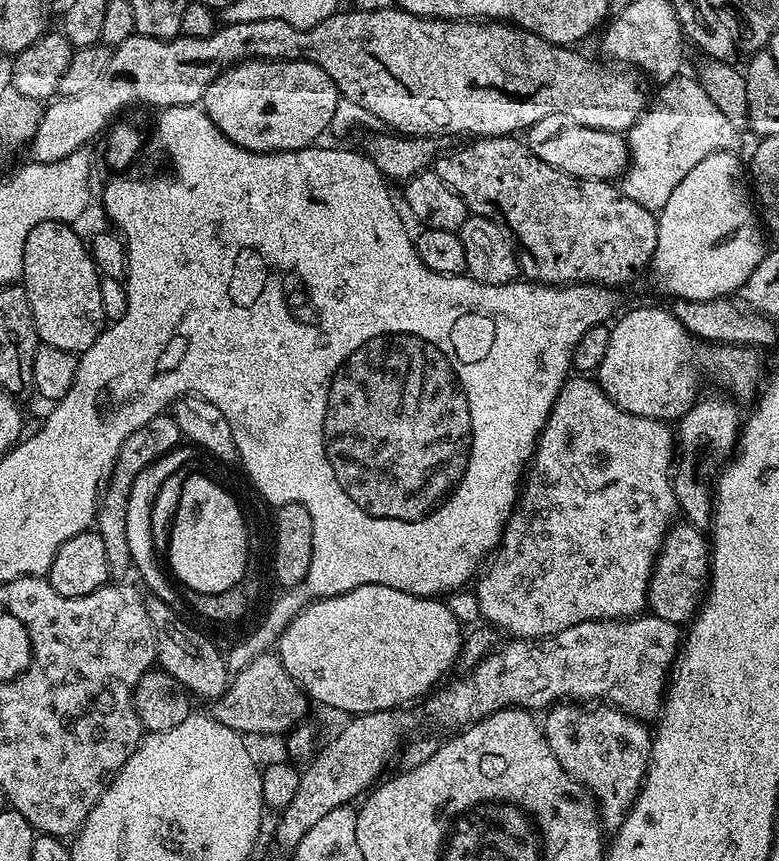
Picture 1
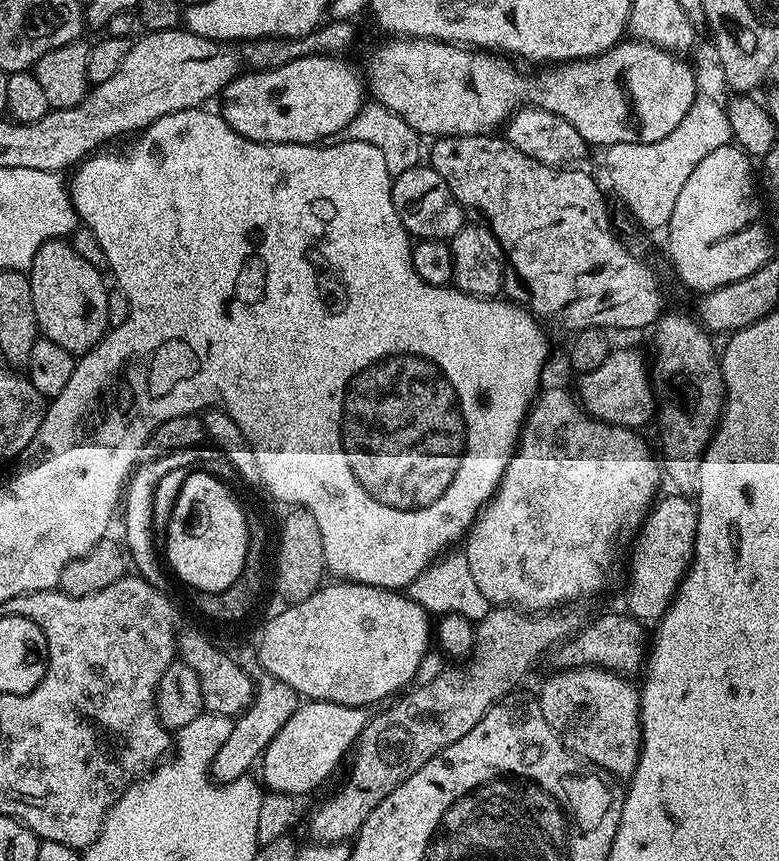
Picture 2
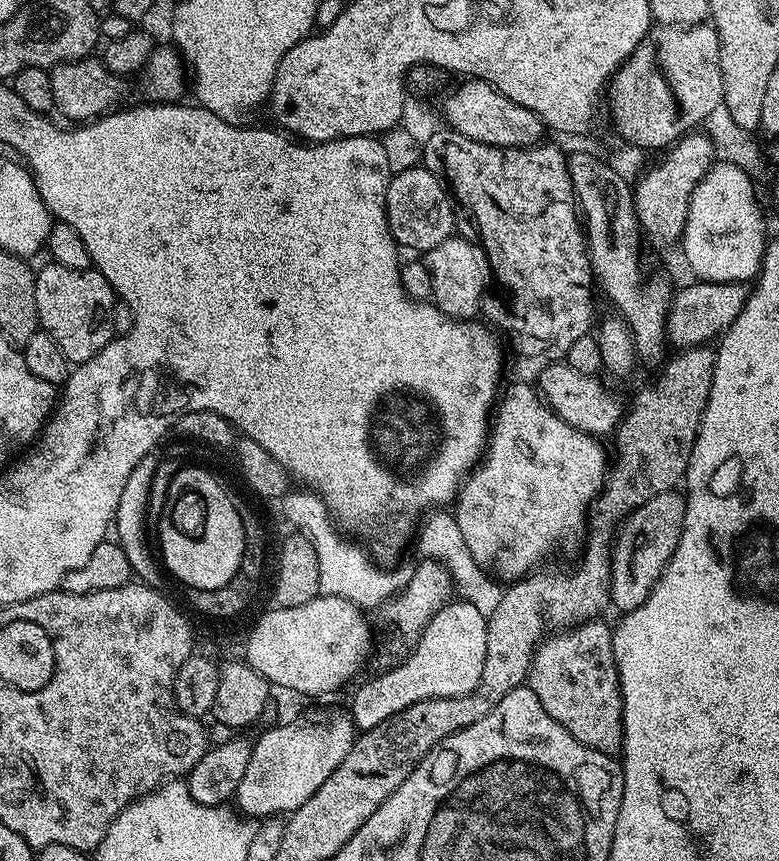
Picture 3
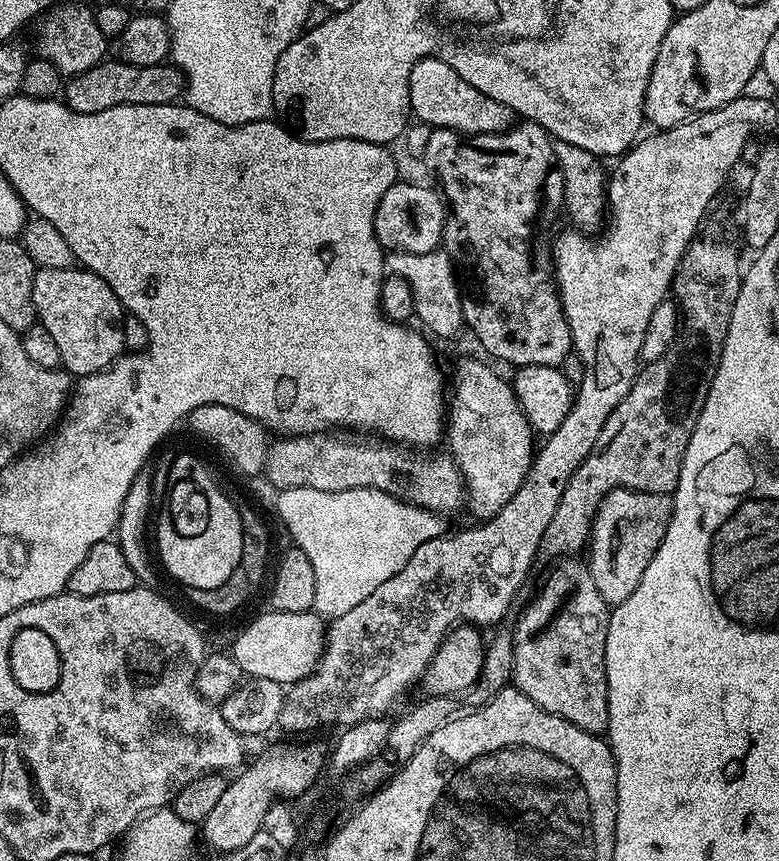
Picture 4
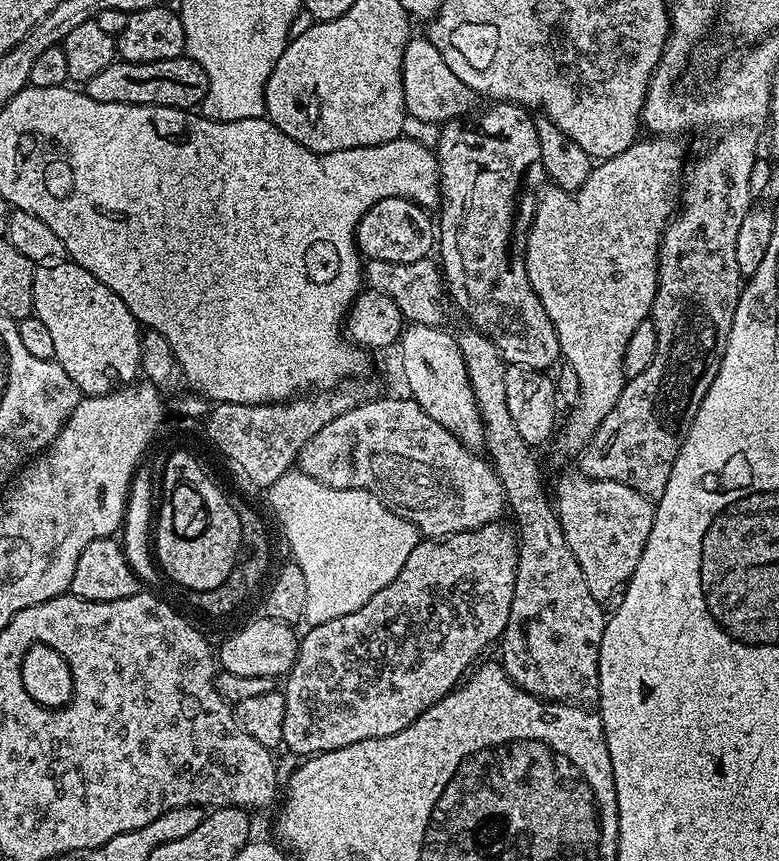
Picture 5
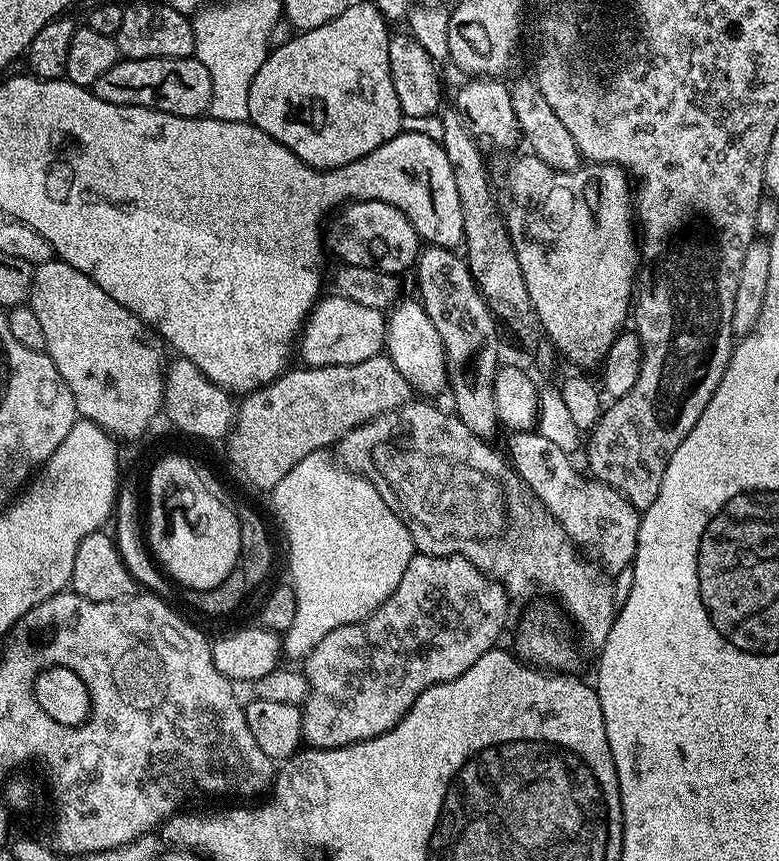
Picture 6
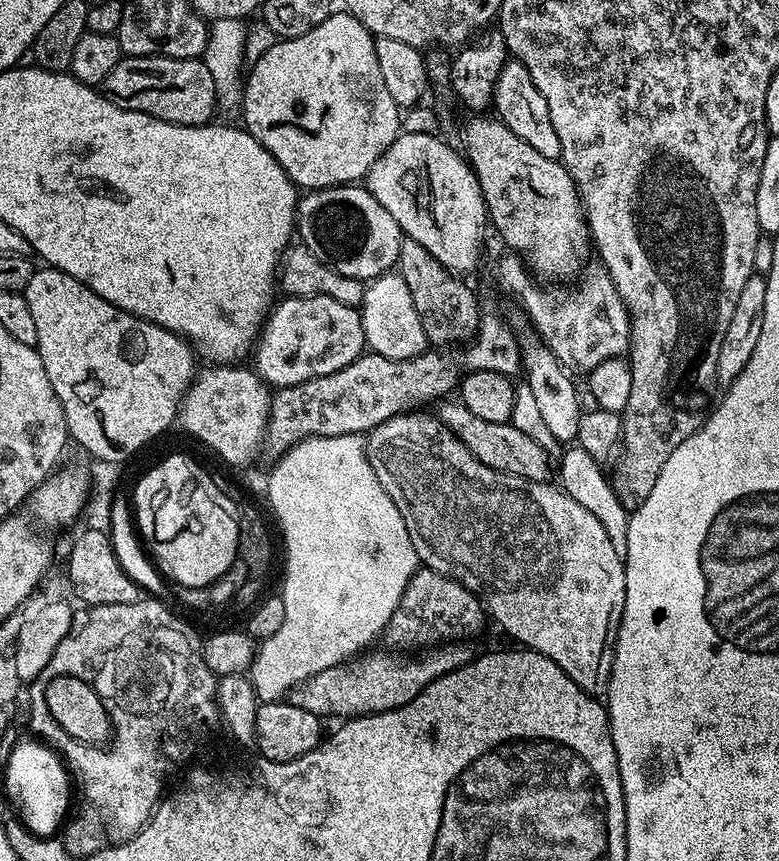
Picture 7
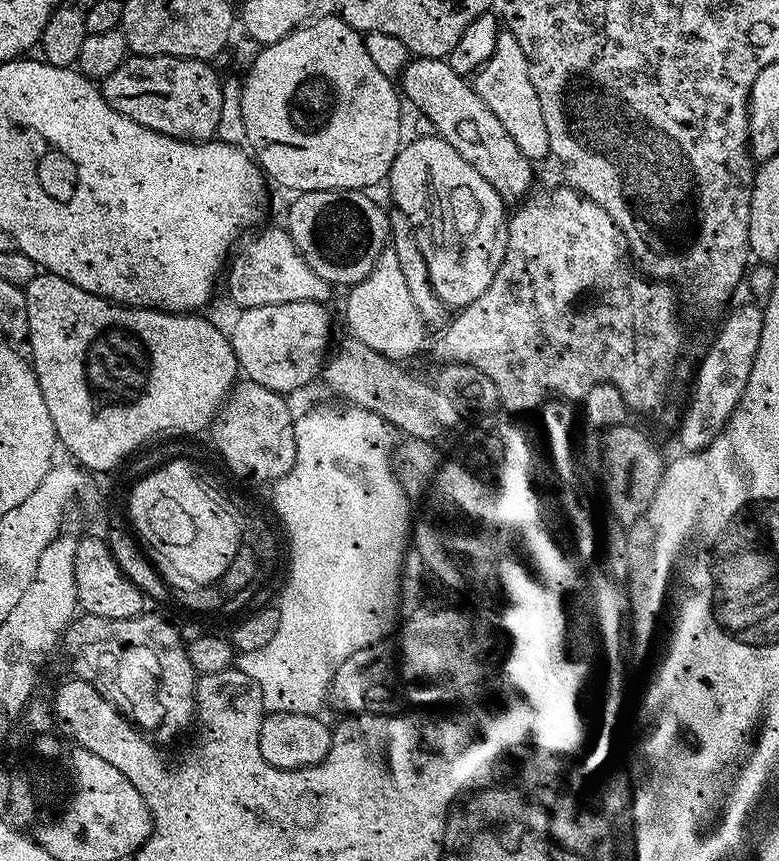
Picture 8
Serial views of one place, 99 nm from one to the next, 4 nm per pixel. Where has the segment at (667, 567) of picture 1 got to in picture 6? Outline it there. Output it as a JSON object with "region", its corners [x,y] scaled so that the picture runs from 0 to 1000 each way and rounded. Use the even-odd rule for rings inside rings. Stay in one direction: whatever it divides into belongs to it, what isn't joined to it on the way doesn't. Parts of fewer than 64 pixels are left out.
{"region":[[[688,501],[657,502],[653,505],[650,530],[657,545],[673,559],[679,573],[701,588],[736,627],[756,627],[765,635],[769,654],[782,666],[789,667],[800,660],[802,663],[816,647],[823,596],[783,563],[772,562],[764,555],[748,557],[739,549],[733,532],[706,508]]]}

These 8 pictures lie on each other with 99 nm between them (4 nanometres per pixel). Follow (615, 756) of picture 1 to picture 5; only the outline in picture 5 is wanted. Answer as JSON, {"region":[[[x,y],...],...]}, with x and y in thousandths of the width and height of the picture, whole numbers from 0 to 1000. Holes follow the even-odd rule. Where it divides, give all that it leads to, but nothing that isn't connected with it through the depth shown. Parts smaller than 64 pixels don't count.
{"region":[[[597,380],[588,394],[593,416],[598,420],[598,434],[603,439],[603,448],[608,453],[608,462],[616,473],[616,484],[621,491],[621,512],[629,538],[637,545],[639,555],[647,562],[647,576],[655,595],[662,598],[665,612],[665,635],[668,647],[662,659],[660,676],[660,695],[655,704],[655,718],[650,722],[647,734],[642,738],[641,770],[647,772],[650,783],[670,801],[685,806],[692,813],[711,813],[760,820],[770,812],[770,751],[778,724],[778,711],[774,711],[772,698],[764,697],[752,682],[752,671],[747,671],[747,657],[742,657],[742,648],[732,639],[714,598],[710,582],[698,574],[698,562],[693,559],[693,539],[688,535],[684,521],[665,504],[665,495],[660,495],[660,485],[655,485],[655,472],[650,472],[650,430],[644,411],[629,393],[624,393],[610,381]]]}

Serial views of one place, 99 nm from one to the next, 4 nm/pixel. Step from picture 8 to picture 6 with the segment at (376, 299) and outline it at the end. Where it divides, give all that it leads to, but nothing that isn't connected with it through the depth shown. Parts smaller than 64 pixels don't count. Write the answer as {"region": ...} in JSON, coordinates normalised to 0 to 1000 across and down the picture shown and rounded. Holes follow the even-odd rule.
{"region":[[[515,347],[507,354],[510,358],[503,364],[499,361],[496,367],[493,383],[496,412],[506,420],[506,425],[511,425],[511,430],[522,439],[530,452],[551,451],[555,455],[571,454],[575,444],[575,423],[570,418],[567,393],[562,393],[562,383],[557,383],[557,374],[552,374],[538,347],[517,348]]]}

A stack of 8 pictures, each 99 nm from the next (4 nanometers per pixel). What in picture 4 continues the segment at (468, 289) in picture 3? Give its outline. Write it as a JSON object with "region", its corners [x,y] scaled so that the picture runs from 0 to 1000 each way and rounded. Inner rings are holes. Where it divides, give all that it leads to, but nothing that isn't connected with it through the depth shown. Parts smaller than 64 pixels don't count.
{"region":[[[570,290],[548,293],[547,295],[526,295],[525,293],[498,293],[493,300],[493,315],[499,321],[521,323],[526,337],[531,341],[534,357],[533,370],[540,372],[556,391],[566,390],[575,395],[585,390],[597,380],[596,361],[593,360],[593,333],[585,326],[585,311]]]}

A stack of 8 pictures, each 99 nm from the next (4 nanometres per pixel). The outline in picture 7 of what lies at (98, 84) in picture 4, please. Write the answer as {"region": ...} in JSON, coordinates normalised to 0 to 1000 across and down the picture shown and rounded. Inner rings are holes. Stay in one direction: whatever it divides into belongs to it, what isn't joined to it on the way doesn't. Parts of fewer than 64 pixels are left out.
{"region":[[[159,65],[136,86],[131,106],[141,118],[162,128],[177,128],[213,142],[234,146],[268,143],[279,134],[275,91],[264,81],[261,69],[230,70],[217,65]]]}

